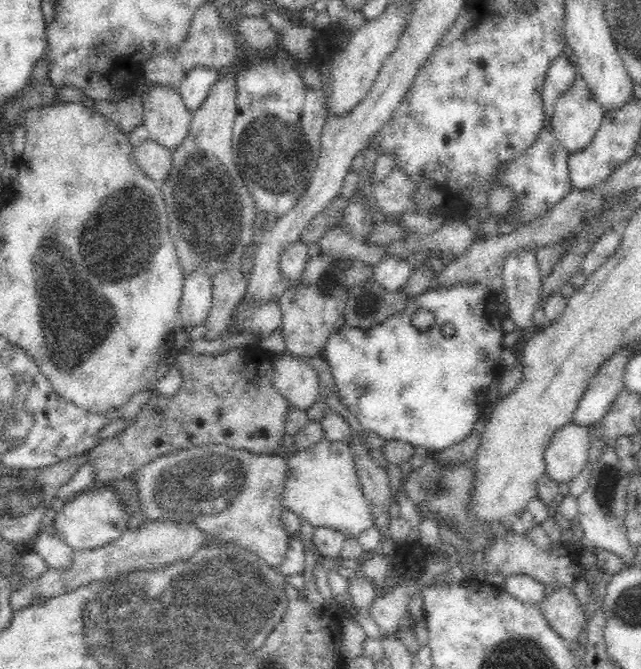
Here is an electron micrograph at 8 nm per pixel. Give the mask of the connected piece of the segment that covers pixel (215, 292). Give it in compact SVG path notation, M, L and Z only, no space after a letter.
M240 268L224 270L212 278L212 306L208 312L208 318L204 320L206 334L204 340L218 340L224 336L228 328L228 320L236 308L236 302L246 296L246 280L240 274Z

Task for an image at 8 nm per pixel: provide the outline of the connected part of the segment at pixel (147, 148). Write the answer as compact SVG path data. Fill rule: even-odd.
M146 138L146 142L134 148L134 156L142 172L148 174L156 182L156 186L162 186L172 166L172 150L162 146L154 138Z

